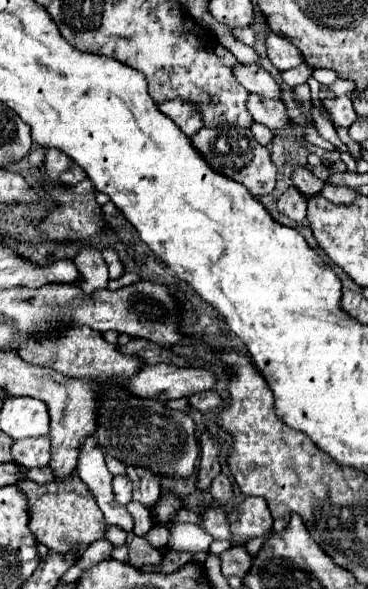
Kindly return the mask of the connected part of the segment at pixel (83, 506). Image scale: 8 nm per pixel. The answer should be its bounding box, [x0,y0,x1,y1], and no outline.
[16,473,104,553]

